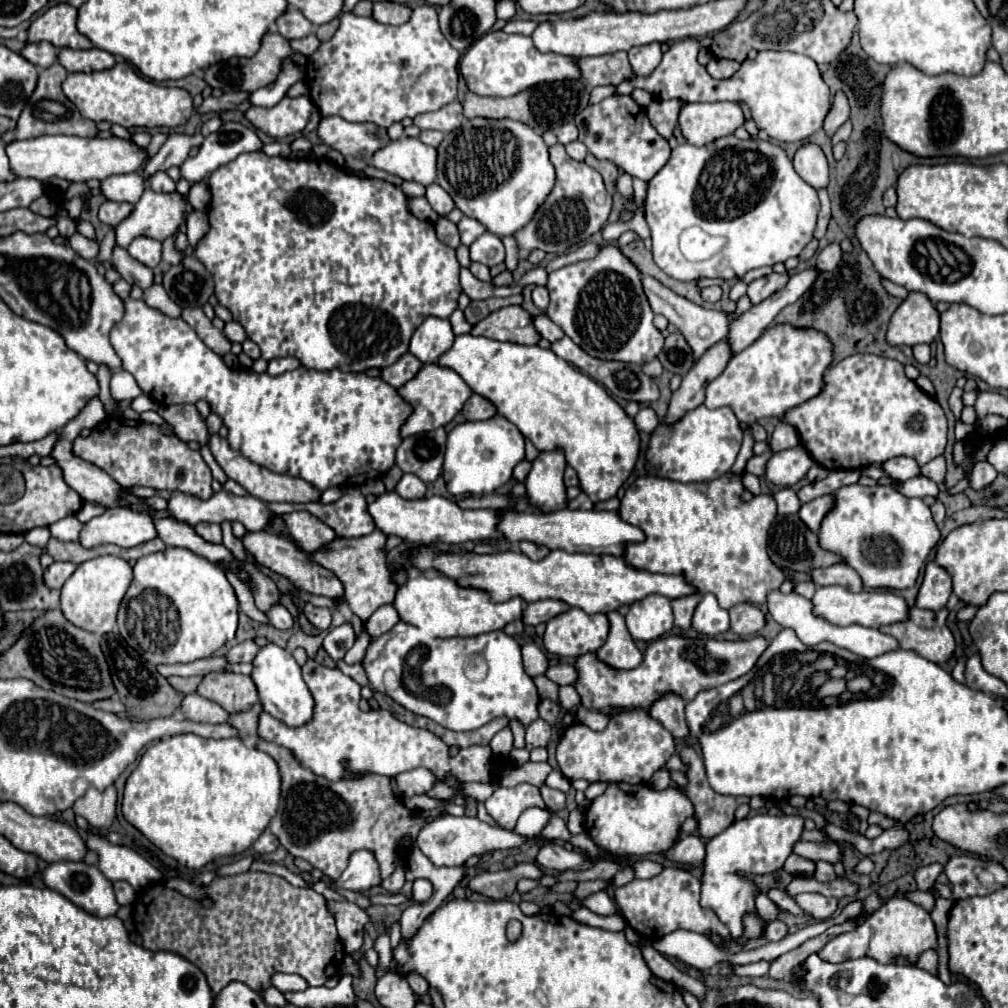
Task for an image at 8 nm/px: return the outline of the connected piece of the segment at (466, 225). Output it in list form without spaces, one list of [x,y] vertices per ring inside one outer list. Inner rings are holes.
[[[463,216],[459,220],[457,228],[459,228],[461,244],[465,244],[465,246],[471,246],[481,234],[485,234],[485,226],[481,222],[477,222],[475,218],[467,218],[467,216]]]

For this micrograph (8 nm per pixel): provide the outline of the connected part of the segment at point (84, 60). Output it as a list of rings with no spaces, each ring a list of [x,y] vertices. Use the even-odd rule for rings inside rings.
[[[63,48],[59,52],[59,64],[65,66],[67,72],[95,72],[113,68],[115,56],[99,48],[89,48],[89,50]]]

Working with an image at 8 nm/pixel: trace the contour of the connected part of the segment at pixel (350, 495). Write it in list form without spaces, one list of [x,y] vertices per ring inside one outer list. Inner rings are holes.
[[[357,486],[347,488],[347,492],[333,504],[321,504],[321,502],[307,502],[306,504],[265,502],[265,504],[277,514],[300,510],[311,512],[323,524],[329,524],[329,528],[333,528],[337,536],[359,538],[375,530],[373,518],[367,514],[365,496],[361,494]]]

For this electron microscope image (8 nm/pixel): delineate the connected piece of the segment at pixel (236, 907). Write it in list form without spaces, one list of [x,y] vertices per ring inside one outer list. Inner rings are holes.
[[[249,870],[237,876],[215,878],[209,884],[209,896],[215,904],[203,908],[177,890],[151,884],[139,892],[133,904],[133,916],[137,932],[141,934],[141,924],[145,928],[147,950],[173,952],[195,964],[207,976],[215,996],[231,982],[243,982],[255,992],[271,988],[273,972],[299,974],[309,986],[323,986],[327,978],[337,976],[341,970],[345,950],[337,936],[335,916],[319,892],[295,888],[275,874]],[[305,932],[311,938],[307,942]],[[333,942],[335,946],[329,946]]]

